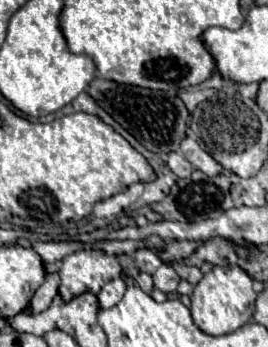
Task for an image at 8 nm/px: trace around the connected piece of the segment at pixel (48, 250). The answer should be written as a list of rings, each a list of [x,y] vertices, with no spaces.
[[[18,240],[16,244],[20,246],[32,246],[44,260],[44,264],[62,260],[64,256],[82,250],[82,248],[90,248],[90,244],[82,244],[82,242],[30,242],[30,240]]]

